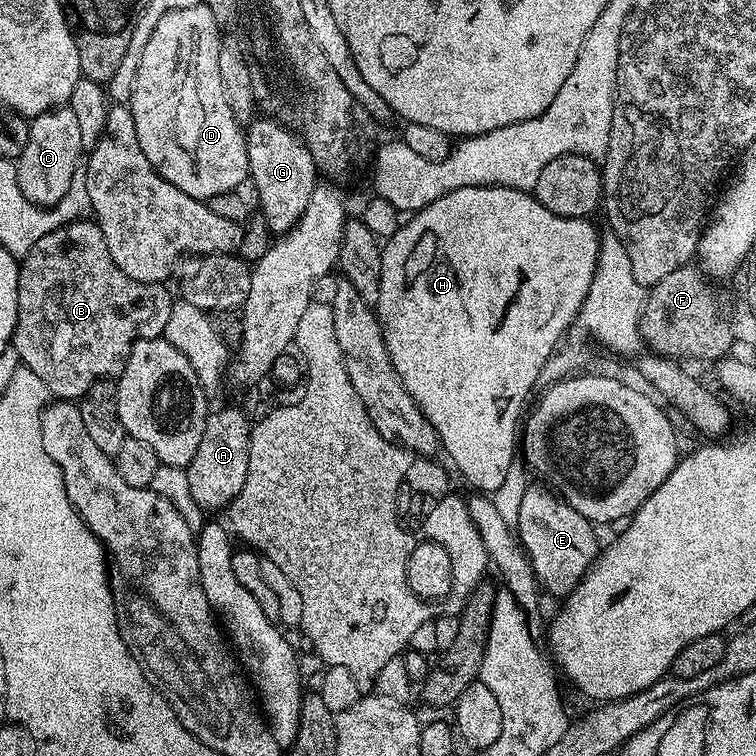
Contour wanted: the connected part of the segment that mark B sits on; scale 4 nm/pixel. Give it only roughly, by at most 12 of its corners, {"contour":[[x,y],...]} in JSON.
{"contour":[[95,219],[31,241],[11,347],[53,397],[119,378],[174,296]]}

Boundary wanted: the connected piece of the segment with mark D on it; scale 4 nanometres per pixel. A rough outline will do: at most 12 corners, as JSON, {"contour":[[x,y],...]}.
{"contour":[[207,3],[158,18],[138,62],[138,146],[211,202],[249,179]]}

